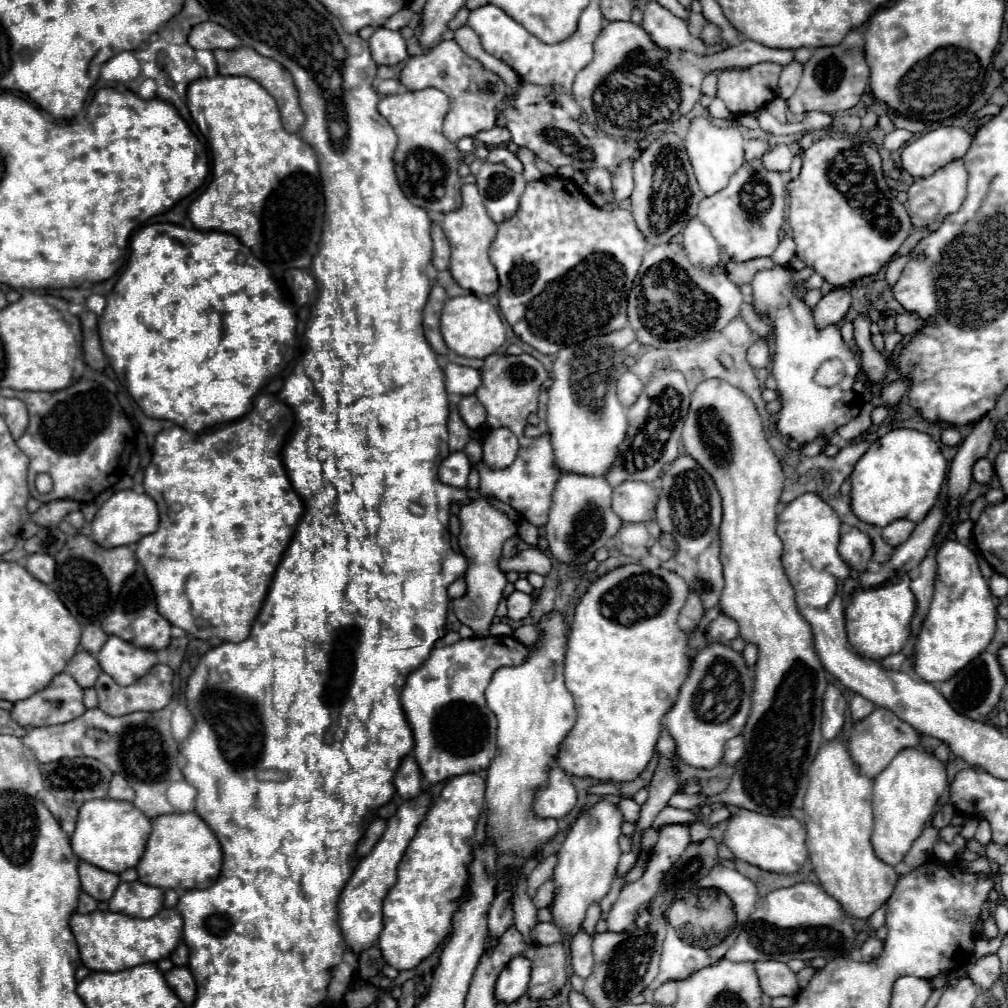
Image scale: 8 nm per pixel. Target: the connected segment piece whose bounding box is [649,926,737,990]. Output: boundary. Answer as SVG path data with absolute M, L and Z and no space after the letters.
M667 926L663 954L659 962L659 974L649 984L649 990L657 990L667 980L683 980L693 972L719 962L725 956L725 952L735 944L735 938L737 938L735 932L731 932L731 936L727 936L727 940L723 940L715 948L695 948L683 942L679 934L671 926Z

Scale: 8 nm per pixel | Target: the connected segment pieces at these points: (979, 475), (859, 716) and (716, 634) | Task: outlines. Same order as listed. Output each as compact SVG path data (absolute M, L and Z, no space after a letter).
M979 458L973 466L973 480L979 484L987 484L993 476L993 464L987 458Z
M855 694L855 696L851 698L851 702L849 702L849 710L851 710L851 716L853 716L855 722L867 718L867 716L873 712L873 708L875 708L875 704L869 702L867 698L859 696L859 694Z
M719 614L709 626L707 626L707 636L709 640L721 642L721 644L729 644L733 638L739 636L739 626L733 618L729 618L727 614Z

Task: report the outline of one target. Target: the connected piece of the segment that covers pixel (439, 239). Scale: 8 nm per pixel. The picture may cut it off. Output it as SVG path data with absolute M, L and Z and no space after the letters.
M433 222L431 236L433 236L433 266L437 270L447 270L449 268L449 242L439 222Z

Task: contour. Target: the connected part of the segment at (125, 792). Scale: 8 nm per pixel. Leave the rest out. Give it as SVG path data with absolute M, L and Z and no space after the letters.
M113 774L113 778L111 778L111 788L109 788L109 798L131 802L131 800L135 798L135 792L133 792L133 788L127 784L127 780L125 780L123 776Z

